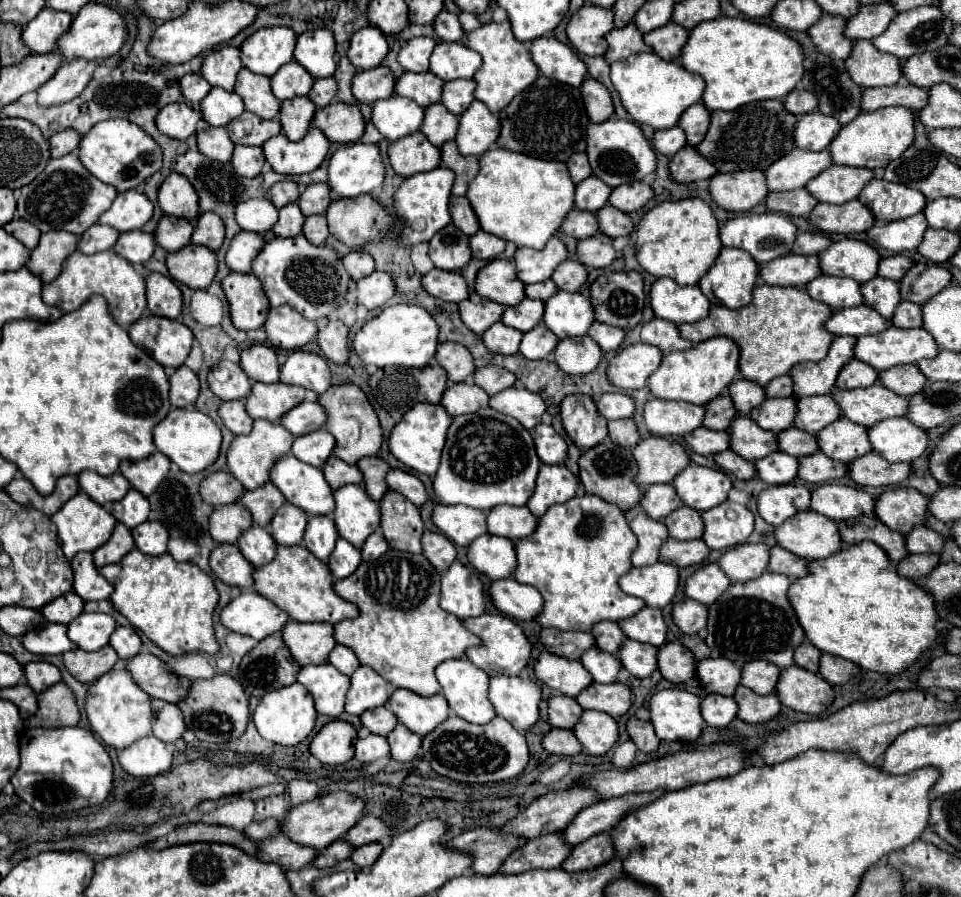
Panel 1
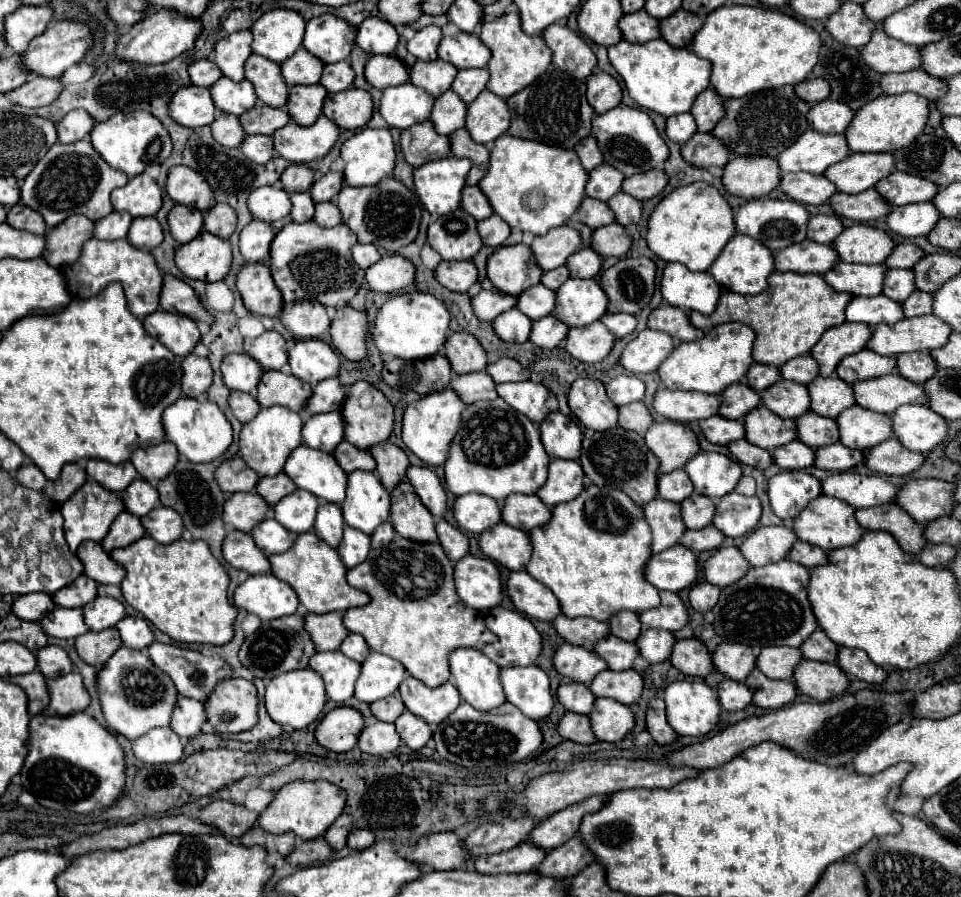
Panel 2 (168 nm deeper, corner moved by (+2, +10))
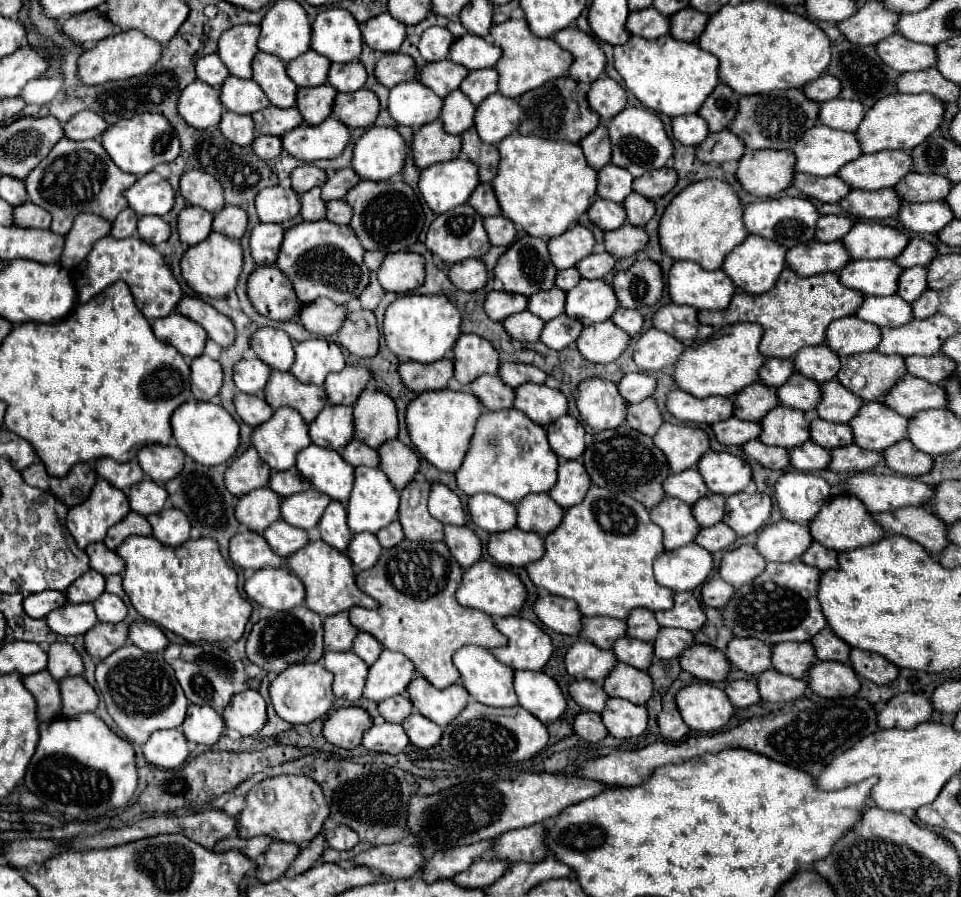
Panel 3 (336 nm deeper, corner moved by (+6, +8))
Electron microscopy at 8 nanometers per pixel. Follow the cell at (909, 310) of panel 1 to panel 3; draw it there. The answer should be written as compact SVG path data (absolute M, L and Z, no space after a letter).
M925 290L911 306L913 306L913 316L915 318L929 318L937 312L939 308L939 292L935 290Z

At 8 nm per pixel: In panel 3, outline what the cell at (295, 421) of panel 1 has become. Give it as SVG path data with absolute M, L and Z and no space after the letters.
M345 366L341 372L329 374L325 380L325 392L327 392L329 404L351 406L359 398L369 378L371 378L371 372L359 366Z

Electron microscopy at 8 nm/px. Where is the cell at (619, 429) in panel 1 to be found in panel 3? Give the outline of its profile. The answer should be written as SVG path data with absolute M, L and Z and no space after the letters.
M645 398L639 404L629 404L627 410L627 424L647 436L653 436L659 426L663 424L661 412L657 408L657 402L653 398Z

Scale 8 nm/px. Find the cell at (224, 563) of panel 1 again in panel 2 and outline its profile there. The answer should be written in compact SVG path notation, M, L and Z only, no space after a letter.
M229 530L223 542L223 556L225 560L239 570L247 570L249 574L263 574L271 572L269 558L257 548L251 534Z

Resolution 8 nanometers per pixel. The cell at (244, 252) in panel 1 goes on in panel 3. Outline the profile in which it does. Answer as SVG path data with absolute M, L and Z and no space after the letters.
M259 222L251 230L251 238L249 238L249 250L255 264L259 266L273 264L277 258L277 250L281 246L281 238L283 238L283 228L279 224Z

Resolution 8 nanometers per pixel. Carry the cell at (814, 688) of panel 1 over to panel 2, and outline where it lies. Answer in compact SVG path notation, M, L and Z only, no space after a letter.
M803 660L793 674L799 692L815 698L817 702L831 700L849 688L849 678L837 664Z

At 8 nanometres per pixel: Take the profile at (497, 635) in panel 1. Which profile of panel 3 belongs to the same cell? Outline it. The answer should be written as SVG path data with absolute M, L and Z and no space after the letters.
M503 616L495 620L495 628L507 636L509 642L491 652L501 664L513 670L541 670L553 654L551 638L529 620Z

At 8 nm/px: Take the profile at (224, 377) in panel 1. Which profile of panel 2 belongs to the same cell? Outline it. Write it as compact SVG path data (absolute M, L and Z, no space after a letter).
M229 354L221 364L221 372L229 390L253 392L261 380L263 368L249 354Z

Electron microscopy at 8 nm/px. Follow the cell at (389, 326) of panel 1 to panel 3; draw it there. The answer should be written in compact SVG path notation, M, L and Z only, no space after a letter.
M405 294L389 304L383 318L383 338L387 348L399 360L413 362L437 362L453 348L461 324L461 314L445 296L423 296L423 294Z

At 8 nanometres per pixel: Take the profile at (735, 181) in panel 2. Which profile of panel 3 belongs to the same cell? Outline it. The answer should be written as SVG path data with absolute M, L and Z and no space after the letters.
M747 150L737 166L737 180L745 192L771 198L785 190L793 178L793 152Z

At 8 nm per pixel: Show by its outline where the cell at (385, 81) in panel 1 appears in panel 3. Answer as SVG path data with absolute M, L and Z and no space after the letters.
M397 52L383 54L383 58L375 66L377 80L387 88L393 88L395 84L413 80L415 74L417 74L417 70L415 70L413 58L409 58L405 54L397 54Z

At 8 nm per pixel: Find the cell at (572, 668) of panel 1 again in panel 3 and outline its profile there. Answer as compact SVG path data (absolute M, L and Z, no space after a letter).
M577 640L565 654L567 674L577 680L587 678L593 682L603 682L605 674L609 674L615 664L617 658L611 650L601 650L585 640Z

